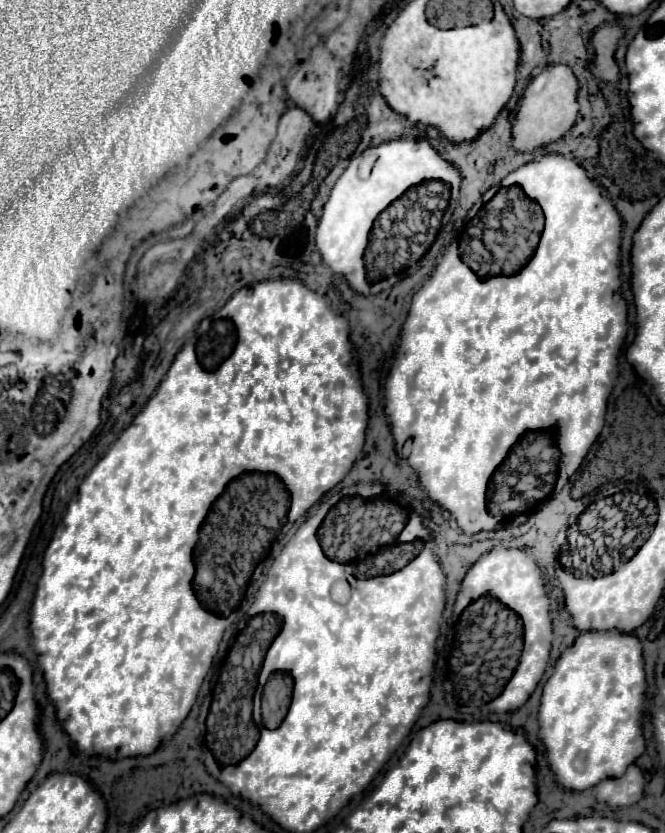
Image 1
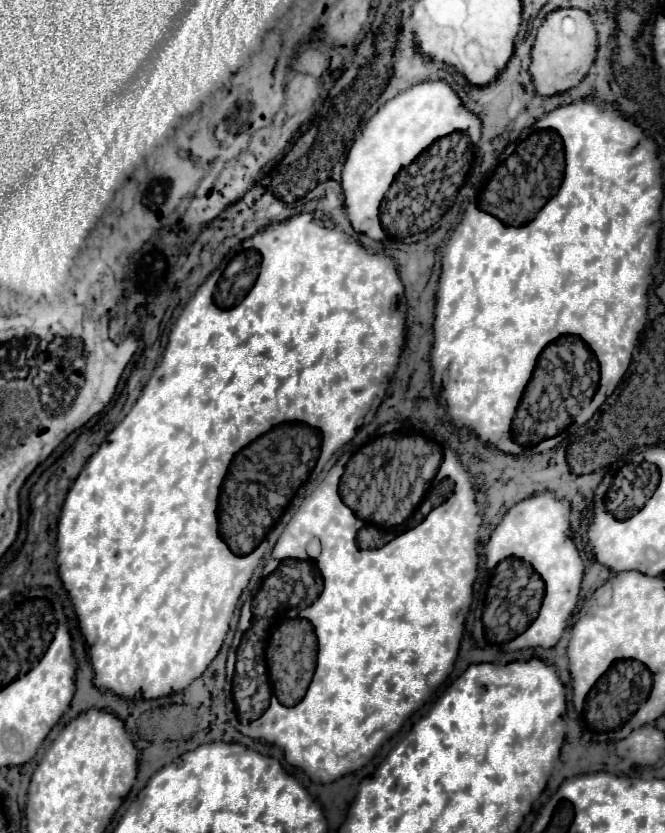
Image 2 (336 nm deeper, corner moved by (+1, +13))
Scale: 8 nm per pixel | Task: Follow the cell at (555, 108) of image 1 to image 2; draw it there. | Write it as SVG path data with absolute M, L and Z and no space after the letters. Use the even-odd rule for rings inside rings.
M558 9L552 11L542 27L538 29L534 47L530 75L536 93L542 97L552 97L576 87L588 73L596 57L596 29L586 11L580 9Z

